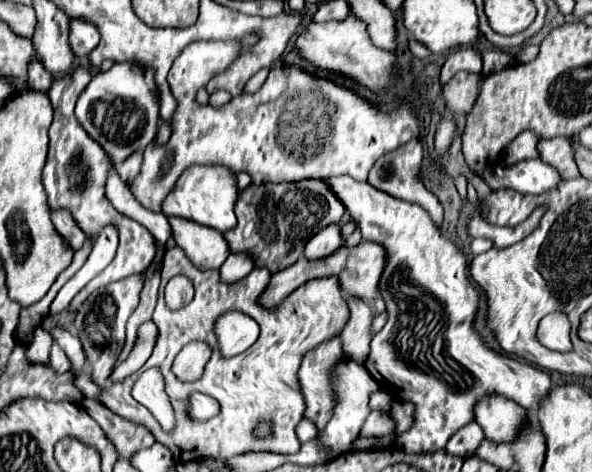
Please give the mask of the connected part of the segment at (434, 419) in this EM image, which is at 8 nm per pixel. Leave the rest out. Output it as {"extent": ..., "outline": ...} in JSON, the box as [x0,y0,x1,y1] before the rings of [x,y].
{"extent":[327,176,551,452],"outline":[[[351,176],[327,178],[327,184],[333,186],[333,192],[337,192],[345,208],[351,212],[363,238],[381,244],[387,252],[385,270],[379,280],[379,294],[387,304],[387,324],[371,340],[371,352],[365,360],[365,368],[381,388],[387,388],[389,394],[415,404],[413,426],[397,436],[395,446],[403,452],[433,452],[445,448],[447,440],[457,430],[475,420],[475,404],[485,396],[497,394],[517,402],[525,410],[539,410],[541,402],[551,392],[551,376],[525,362],[495,354],[483,344],[473,330],[479,292],[469,278],[467,258],[451,240],[441,236],[429,214],[419,204],[393,198],[373,188],[369,182],[357,182]]]}

